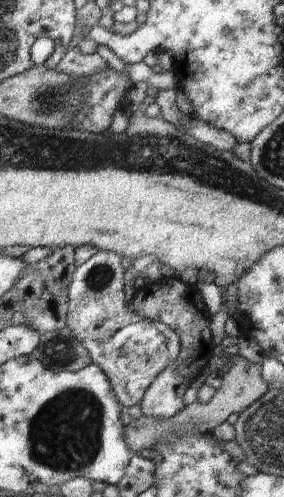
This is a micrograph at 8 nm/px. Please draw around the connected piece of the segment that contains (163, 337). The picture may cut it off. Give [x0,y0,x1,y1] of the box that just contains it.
[81,321,181,406]

